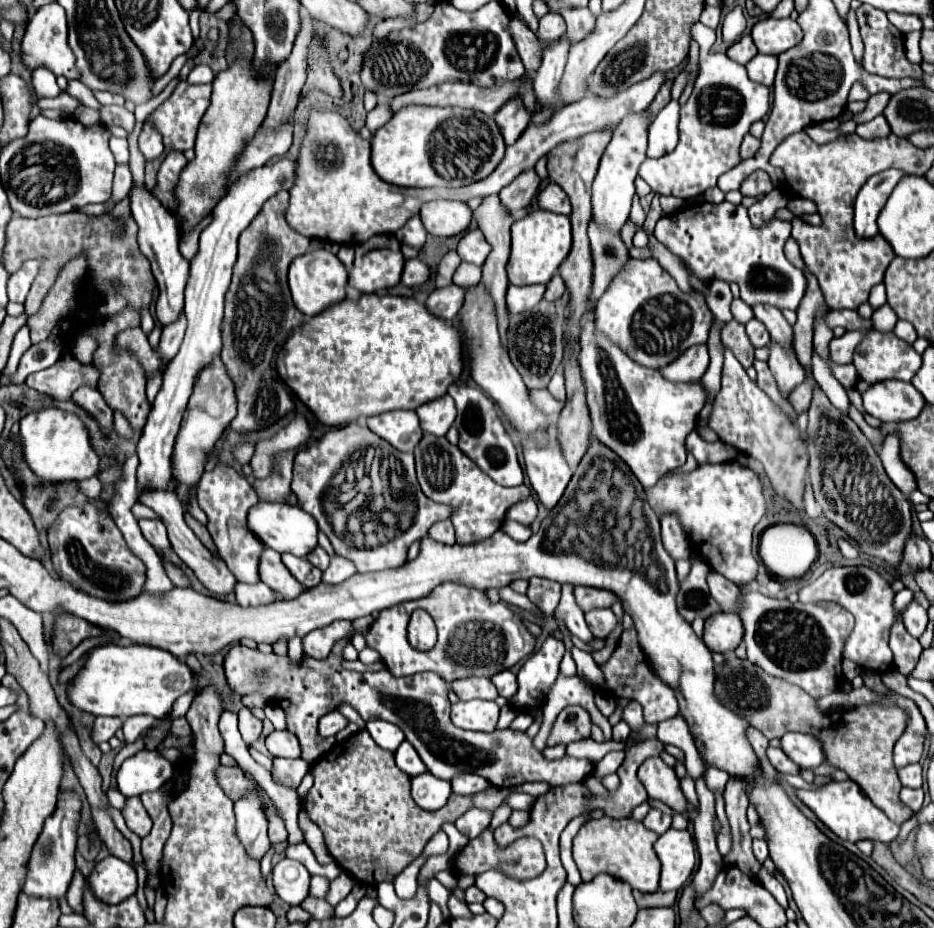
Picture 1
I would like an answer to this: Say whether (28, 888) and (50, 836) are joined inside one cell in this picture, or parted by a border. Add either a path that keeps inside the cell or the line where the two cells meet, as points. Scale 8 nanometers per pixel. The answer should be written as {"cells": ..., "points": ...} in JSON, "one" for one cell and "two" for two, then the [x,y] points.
{"cells":"one","points":[[40,890]]}

